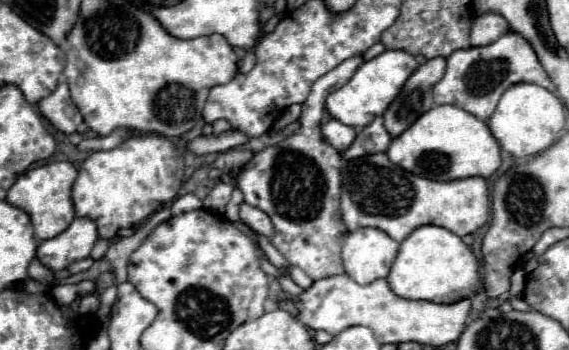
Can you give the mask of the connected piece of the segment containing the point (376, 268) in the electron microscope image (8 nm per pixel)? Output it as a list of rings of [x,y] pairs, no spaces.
[[[365,227],[347,235],[341,257],[345,273],[359,285],[387,277],[391,263],[399,251],[399,243],[387,233]]]

